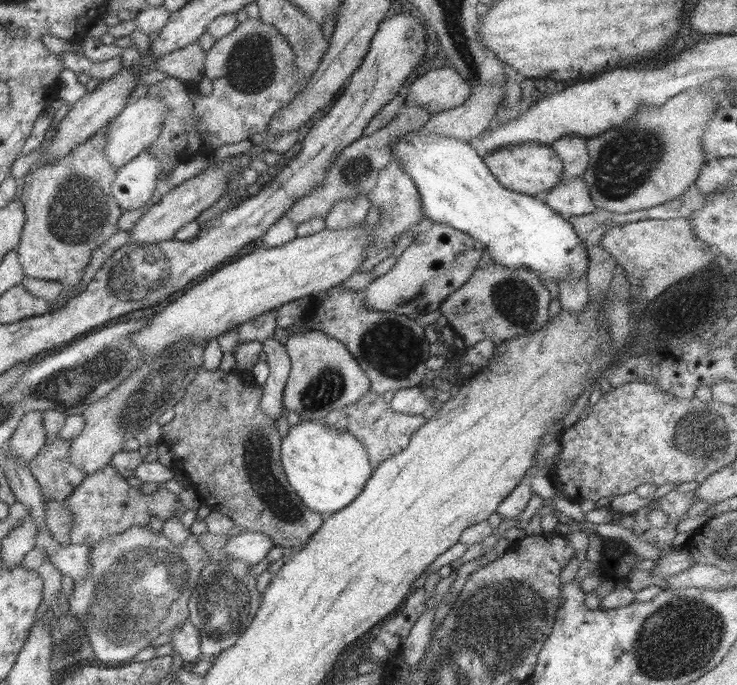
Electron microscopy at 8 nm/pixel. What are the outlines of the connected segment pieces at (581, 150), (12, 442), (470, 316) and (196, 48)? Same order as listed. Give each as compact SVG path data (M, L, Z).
M567 134L555 139L549 146L563 164L561 180L571 180L575 176L582 176L589 162L589 152L587 152L586 139L583 136Z
M33 410L21 416L15 430L8 438L7 448L11 456L28 463L47 441L41 411Z
M484 251L469 279L460 288L445 297L438 308L448 322L447 332L459 336L465 343L466 349L485 339L491 340L496 346L501 345L521 334L531 334L531 332L543 328L549 322L550 315L547 306L550 300L549 292L534 273L523 267L505 268L505 266L496 264Z
M193 42L157 57L155 59L155 69L165 72L170 78L181 79L183 82L195 84L204 75L205 54L201 50L201 46L197 42Z

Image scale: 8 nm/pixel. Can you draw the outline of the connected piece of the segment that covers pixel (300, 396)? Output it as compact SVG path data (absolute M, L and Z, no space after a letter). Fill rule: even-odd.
M318 330L287 337L284 348L290 359L289 376L283 388L282 405L287 411L297 412L301 421L323 420L324 416L357 402L369 391L369 377L345 346Z

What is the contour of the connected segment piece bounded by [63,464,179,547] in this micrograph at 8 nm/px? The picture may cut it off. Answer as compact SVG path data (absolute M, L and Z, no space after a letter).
M105 464L94 473L85 475L83 484L79 484L63 502L65 508L73 514L69 542L85 544L88 547L99 540L105 540L107 536L121 534L127 528L148 526L151 516L157 516L165 522L179 506L176 496L165 488L157 488L152 494L138 492L137 488L133 488L119 476L119 472L111 464Z

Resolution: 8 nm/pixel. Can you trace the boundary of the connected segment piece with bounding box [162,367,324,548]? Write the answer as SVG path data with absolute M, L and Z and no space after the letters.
M202 367L196 370L185 387L185 393L173 405L173 418L162 426L165 433L163 443L173 453L170 467L188 478L200 504L228 516L245 531L264 533L273 544L285 548L304 545L321 526L324 517L319 512L309 510L287 482L281 466L280 437L275 422L263 414L259 404L263 386L238 370L225 372L217 368L206 371Z

